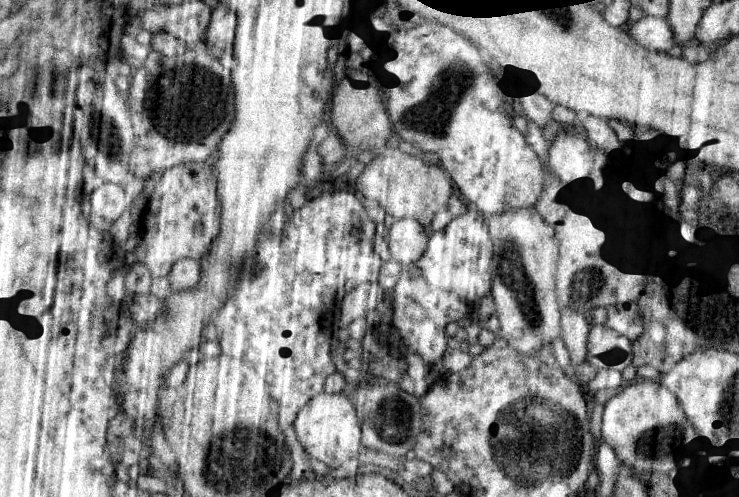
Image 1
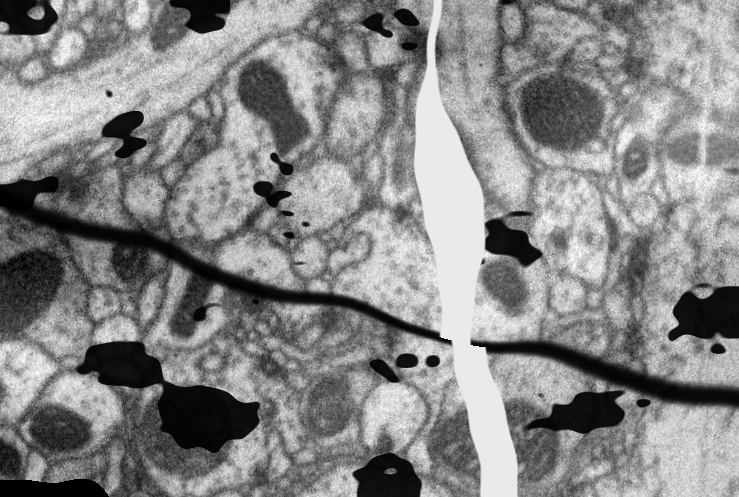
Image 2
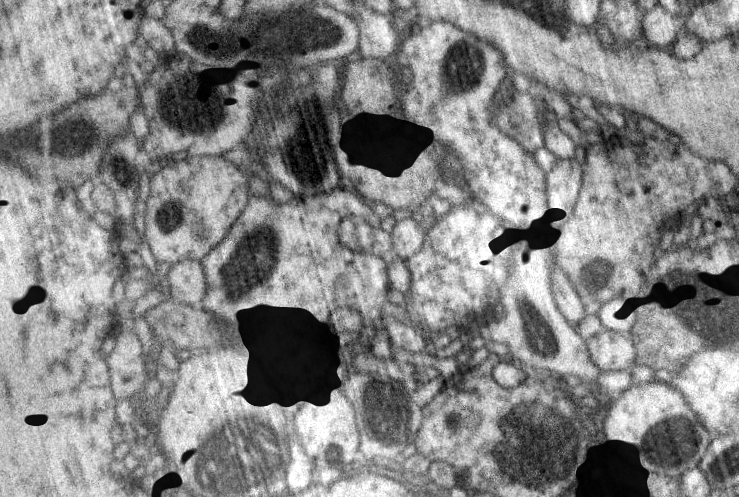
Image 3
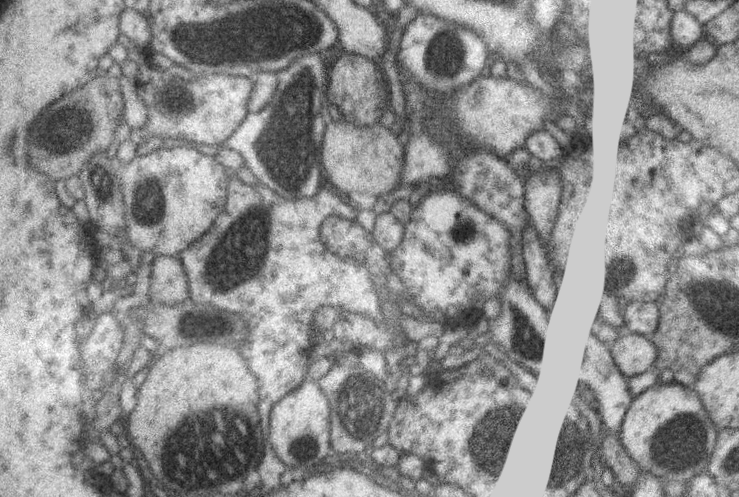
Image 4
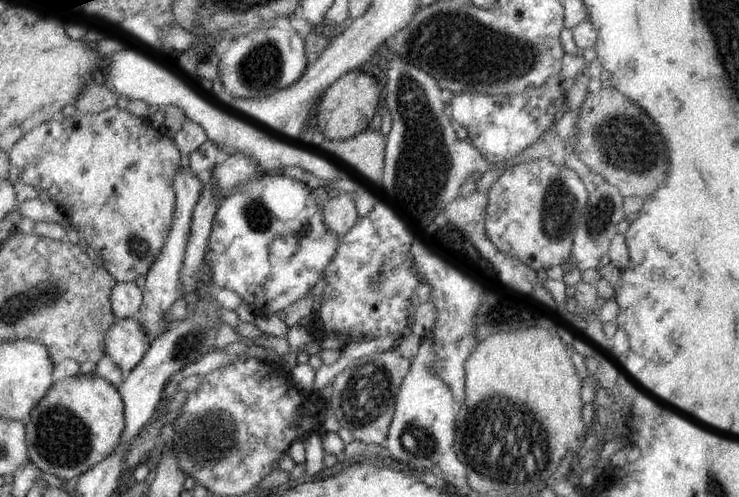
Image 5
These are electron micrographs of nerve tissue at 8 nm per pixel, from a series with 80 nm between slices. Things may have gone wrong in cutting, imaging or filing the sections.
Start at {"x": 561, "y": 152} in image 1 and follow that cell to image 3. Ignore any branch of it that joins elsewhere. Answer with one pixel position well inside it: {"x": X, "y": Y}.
{"x": 566, "y": 177}

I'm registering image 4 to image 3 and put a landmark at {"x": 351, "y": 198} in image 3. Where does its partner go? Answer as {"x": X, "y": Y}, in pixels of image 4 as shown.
{"x": 331, "y": 194}

